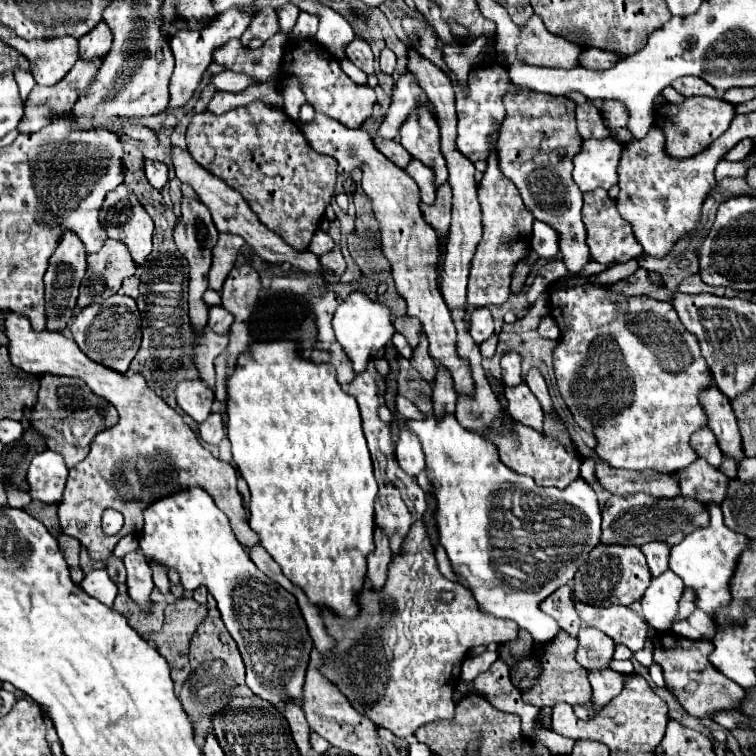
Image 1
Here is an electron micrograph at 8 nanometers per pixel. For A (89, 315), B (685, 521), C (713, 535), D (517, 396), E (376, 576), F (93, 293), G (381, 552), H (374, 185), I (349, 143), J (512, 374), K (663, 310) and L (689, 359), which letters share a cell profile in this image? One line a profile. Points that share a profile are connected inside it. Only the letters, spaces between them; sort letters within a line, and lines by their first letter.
A
B
C
D
E G
F
H I
J
K L

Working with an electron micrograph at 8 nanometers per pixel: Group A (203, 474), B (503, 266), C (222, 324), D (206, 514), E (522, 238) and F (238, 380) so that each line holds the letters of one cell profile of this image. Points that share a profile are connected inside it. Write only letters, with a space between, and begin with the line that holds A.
A
B E
C
D
F

